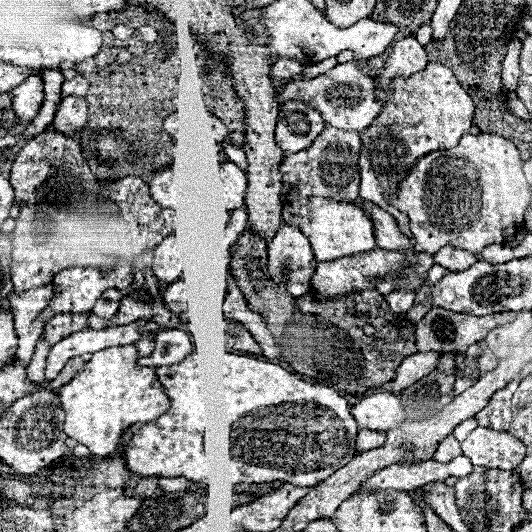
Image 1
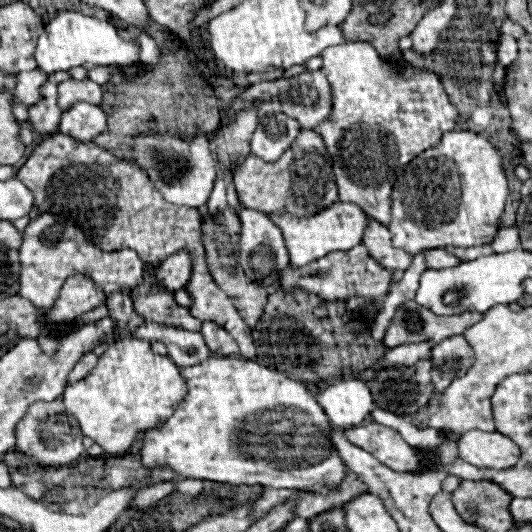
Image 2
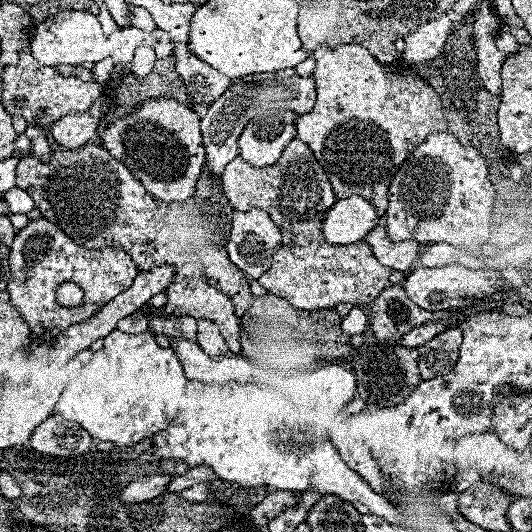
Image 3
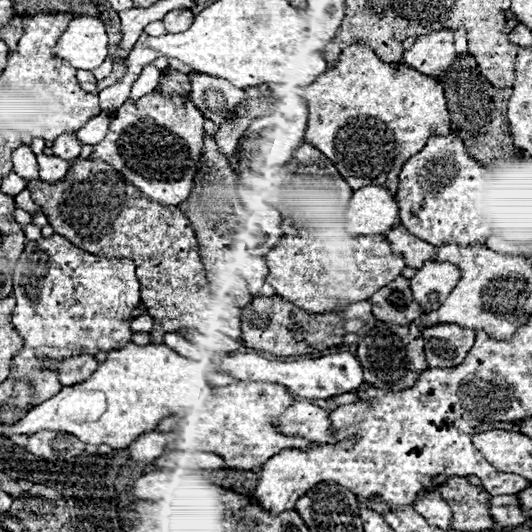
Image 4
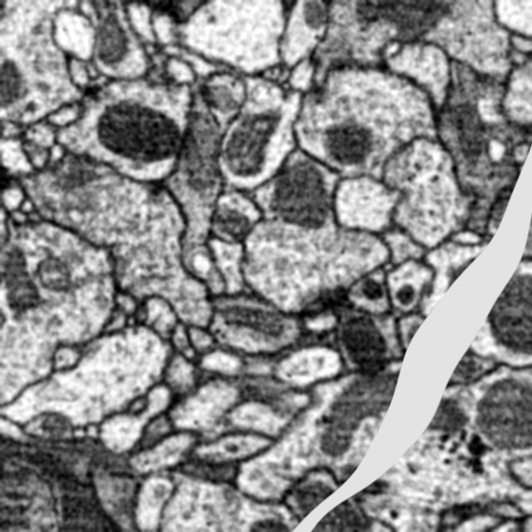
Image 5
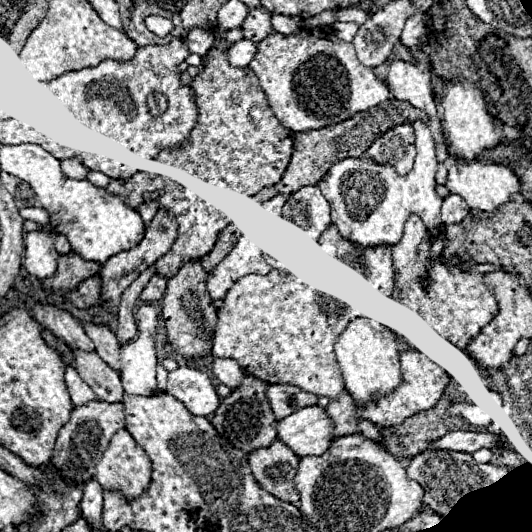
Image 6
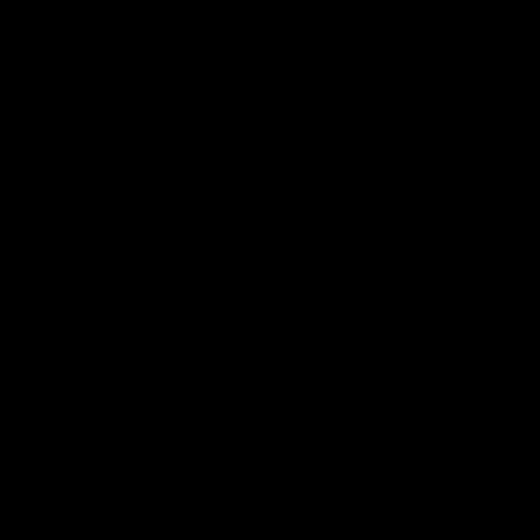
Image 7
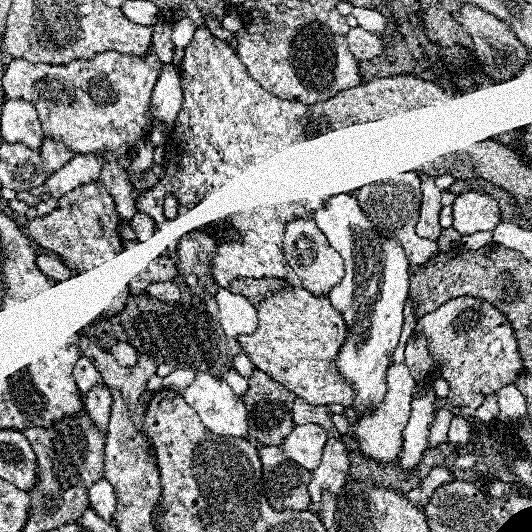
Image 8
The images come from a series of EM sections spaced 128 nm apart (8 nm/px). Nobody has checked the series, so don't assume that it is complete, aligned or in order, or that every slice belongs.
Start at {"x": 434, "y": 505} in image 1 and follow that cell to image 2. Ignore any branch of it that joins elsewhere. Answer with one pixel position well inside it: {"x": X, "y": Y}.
{"x": 442, "y": 508}

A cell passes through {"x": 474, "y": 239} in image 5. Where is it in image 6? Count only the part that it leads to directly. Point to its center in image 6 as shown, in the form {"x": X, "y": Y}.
{"x": 369, "y": 430}

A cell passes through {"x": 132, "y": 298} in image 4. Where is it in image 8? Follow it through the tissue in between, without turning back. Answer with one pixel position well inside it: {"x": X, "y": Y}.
{"x": 106, "y": 105}

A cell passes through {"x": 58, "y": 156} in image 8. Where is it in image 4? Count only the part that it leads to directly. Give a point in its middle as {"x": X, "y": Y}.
{"x": 73, "y": 371}

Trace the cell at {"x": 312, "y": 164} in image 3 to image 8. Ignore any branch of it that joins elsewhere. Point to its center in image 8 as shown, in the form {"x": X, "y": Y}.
{"x": 301, "y": 335}

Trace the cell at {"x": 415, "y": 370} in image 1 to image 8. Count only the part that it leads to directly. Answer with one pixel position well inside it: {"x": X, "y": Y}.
{"x": 373, "y": 527}

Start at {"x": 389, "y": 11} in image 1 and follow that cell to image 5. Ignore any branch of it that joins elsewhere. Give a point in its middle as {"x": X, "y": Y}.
{"x": 456, "y": 11}

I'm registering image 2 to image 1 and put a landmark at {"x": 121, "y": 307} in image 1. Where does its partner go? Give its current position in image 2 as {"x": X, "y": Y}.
{"x": 134, "y": 306}

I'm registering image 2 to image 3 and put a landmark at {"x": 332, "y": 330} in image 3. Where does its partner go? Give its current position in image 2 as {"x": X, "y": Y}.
{"x": 339, "y": 332}

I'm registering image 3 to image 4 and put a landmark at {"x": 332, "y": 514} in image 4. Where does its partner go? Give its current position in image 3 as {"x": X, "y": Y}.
{"x": 337, "y": 523}

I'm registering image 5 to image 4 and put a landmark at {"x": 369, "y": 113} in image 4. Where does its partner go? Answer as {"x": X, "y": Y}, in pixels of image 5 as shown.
{"x": 352, "y": 110}

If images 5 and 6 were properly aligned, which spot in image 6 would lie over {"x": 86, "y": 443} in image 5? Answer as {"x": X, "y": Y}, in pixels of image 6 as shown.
{"x": 18, "y": 226}

